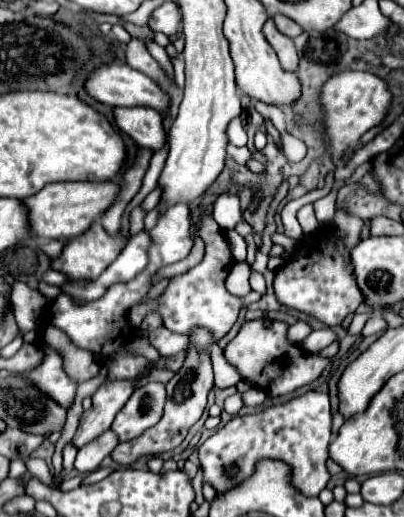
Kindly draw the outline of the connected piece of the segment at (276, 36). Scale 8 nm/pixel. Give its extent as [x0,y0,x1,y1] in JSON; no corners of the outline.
[264,20,298,74]

